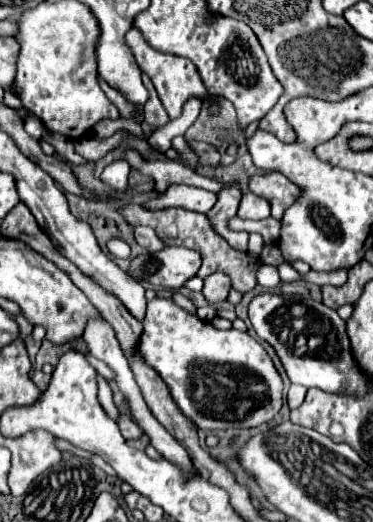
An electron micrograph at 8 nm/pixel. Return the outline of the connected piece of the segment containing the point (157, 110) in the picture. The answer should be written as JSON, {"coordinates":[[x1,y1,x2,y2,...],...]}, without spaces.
{"coordinates":[[142,74,142,81,149,92,149,99,144,106,145,121,155,129,163,127,170,121,152,81,146,74]]}

